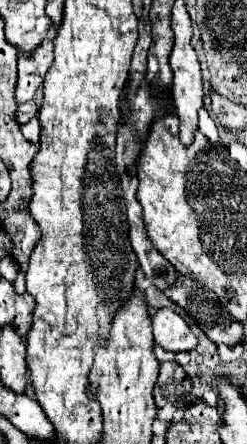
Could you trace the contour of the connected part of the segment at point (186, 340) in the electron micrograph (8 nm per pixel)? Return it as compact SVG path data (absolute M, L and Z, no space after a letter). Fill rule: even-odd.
M161 308L151 316L155 342L167 352L189 352L197 346L197 338L189 324L171 308Z

